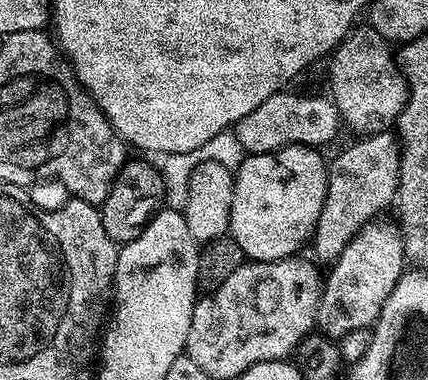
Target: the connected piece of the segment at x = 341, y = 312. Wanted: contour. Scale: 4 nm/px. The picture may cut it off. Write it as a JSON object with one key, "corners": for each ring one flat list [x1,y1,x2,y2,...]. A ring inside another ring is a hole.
{"corners":[[375,218,364,225,347,242,343,252,333,262,330,268,332,269,331,272,325,273,317,318,317,327,320,329,321,335,327,338,341,338,350,332,355,332,358,328,369,329,378,321,378,315,382,313,382,307,388,298,388,294,392,294,396,282,402,277,403,271,408,264,408,257,402,241,402,230,395,221,393,224,392,221,384,219]]}

